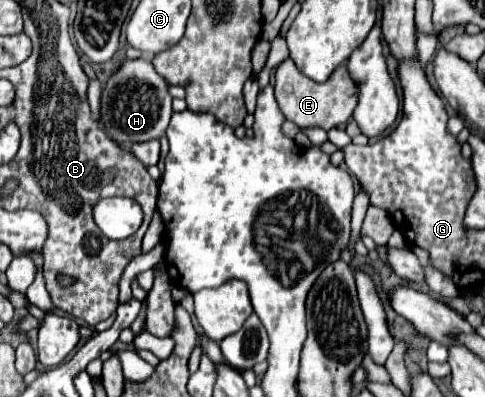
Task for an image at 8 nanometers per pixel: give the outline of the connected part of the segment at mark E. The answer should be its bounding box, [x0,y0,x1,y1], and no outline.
[275,58,357,130]

